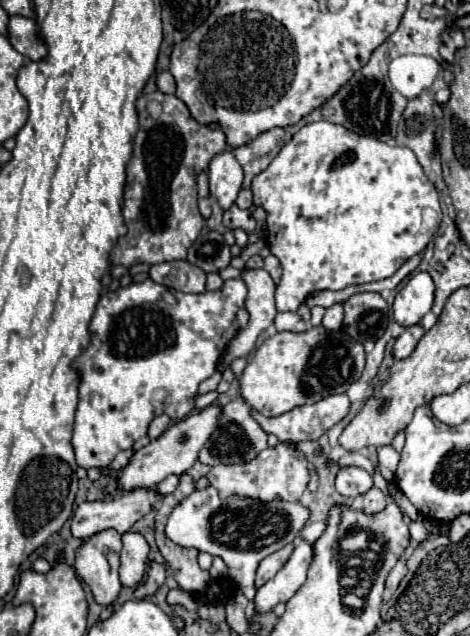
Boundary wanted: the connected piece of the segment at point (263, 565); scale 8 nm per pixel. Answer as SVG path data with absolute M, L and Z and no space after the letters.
M288 543L288 545L284 545L280 551L264 557L264 559L260 561L260 565L258 565L258 575L256 575L256 587L264 585L270 577L274 577L274 575L284 567L284 563L288 561L288 557L292 555L292 549L294 549L294 543Z

